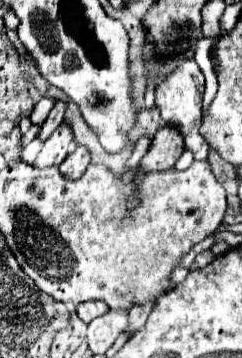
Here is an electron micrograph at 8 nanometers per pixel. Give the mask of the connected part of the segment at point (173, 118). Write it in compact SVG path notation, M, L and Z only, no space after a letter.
M184 61L172 75L166 77L162 85L156 89L156 107L160 109L160 117L164 125L176 127L182 133L184 149L194 153L196 161L204 161L210 145L200 135L200 113L202 113L202 97L204 97L204 75L196 61Z

